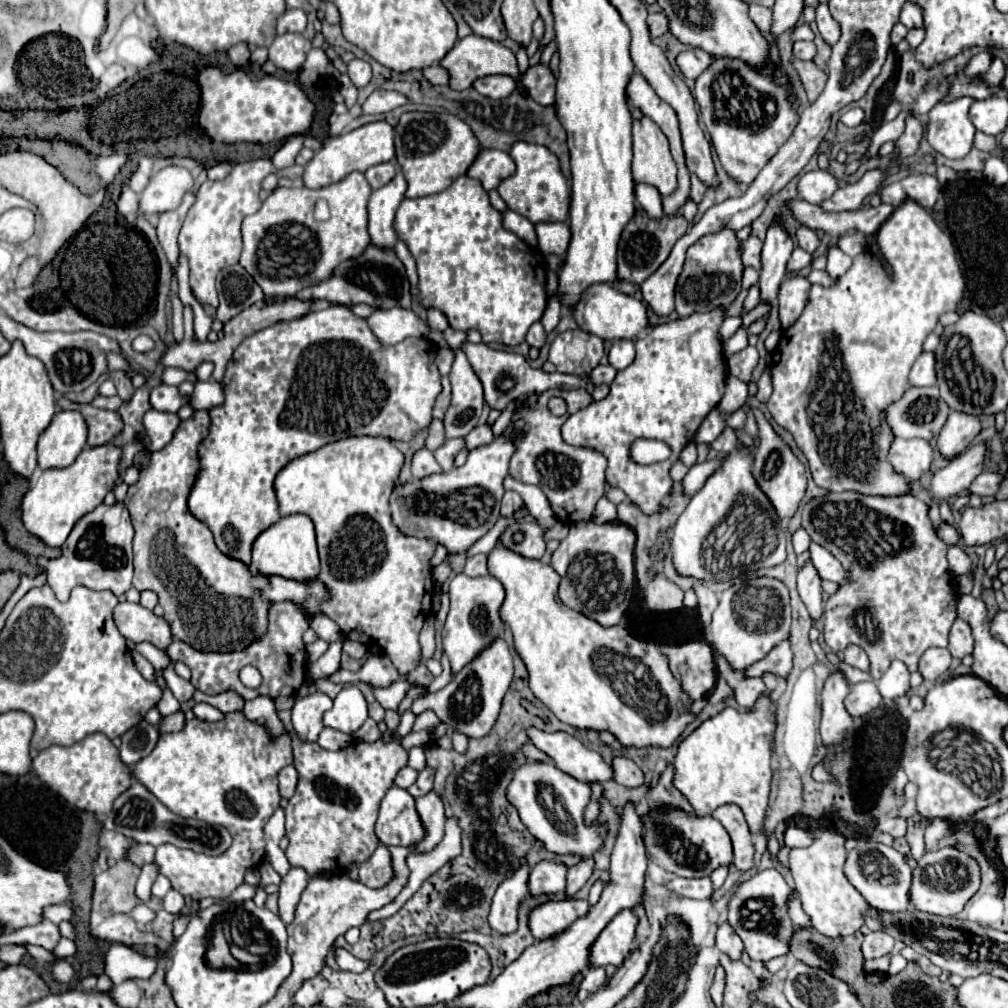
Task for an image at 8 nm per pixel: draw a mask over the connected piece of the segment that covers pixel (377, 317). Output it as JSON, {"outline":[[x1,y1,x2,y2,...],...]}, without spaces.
{"outline":[[374,310,366,318,366,322,382,346,394,346,396,342,402,342,408,336,428,336,428,326,420,322,414,310]]}

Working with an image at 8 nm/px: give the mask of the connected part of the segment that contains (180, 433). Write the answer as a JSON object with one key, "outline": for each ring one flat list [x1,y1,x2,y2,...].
{"outline":[[206,410,194,412,192,418,180,424,172,442,166,448,162,448,160,452,152,452,148,468,140,472,140,480,128,490,124,504,130,512,132,526,136,532,132,586,136,590,154,590,158,594,158,604,164,608,164,618,170,622,172,634,178,636,178,640,190,644,194,650,240,652,268,632,268,610,272,608,272,604,292,602,302,612,306,612,306,616,314,616,320,612,320,606,330,598,330,590,318,578,300,582,284,576,264,576,260,572,254,572,244,562,228,558,218,550,212,538,212,530,190,514,188,496,200,474,198,446,208,436,208,430,210,430,210,414]]}

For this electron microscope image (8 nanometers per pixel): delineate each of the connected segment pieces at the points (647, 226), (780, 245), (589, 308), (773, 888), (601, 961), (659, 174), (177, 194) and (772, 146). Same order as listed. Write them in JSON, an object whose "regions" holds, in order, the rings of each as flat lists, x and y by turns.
{"regions":[[[638,210,636,216,630,220,630,224,624,228,618,244,618,278,640,286,650,274,654,274,660,268,660,264,668,258,676,240,682,238,686,232,688,222,682,218,682,214,674,218,664,216,662,220,650,220,642,210]],[[778,218,772,220,764,248,762,248,762,274,760,274,760,296,764,302,774,304,778,286,786,278,786,262,794,250,794,240,786,232,786,228,778,222]],[[592,284,584,290,580,302,572,312,574,320,584,332,590,332,602,340,632,340,644,328,648,328,648,308,642,300,620,292,618,286,612,284]],[[766,868,752,874,730,896,728,924,742,938,744,948,752,960,766,962,766,960,772,960,776,956,784,956,790,952,788,938,792,938,792,934,796,932,796,926,792,924,788,916,788,904,792,902,792,898,794,898,792,886,776,868]],[[622,910,600,932,600,938,592,942,592,966,620,966,630,952,636,928,636,916,630,910]],[[642,116,640,120,632,120,632,152,634,152,634,160,632,160,634,162,634,182,654,186,662,198,670,196,678,186,676,162,672,162,666,136,656,126,656,122,652,122,648,116]],[[166,166,156,172,140,194,140,210,146,214,162,214,174,210,178,200,194,186,192,174,182,166]],[[716,58,716,62,698,76,694,98,726,174,742,186,754,182,756,174,760,174,776,150,792,136,798,122,796,106,788,100,786,90,774,84,772,70,756,72,740,60]]]}

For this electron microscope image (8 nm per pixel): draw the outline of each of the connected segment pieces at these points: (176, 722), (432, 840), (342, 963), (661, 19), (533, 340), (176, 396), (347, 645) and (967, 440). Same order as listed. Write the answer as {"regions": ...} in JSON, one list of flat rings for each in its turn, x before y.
{"regions":[[[179,712,179,716,165,717,165,724,161,724,161,733,178,732,182,726,184,726,184,713]],[[430,790,428,794,420,796,416,800,416,810,424,822,426,828,426,838,422,842,418,842,414,848,418,848,420,852,428,852,432,850,444,836,444,824,446,824,446,816,444,816,444,804,440,802,440,796]],[[336,948,336,950,334,950,334,954,336,954,336,962,338,962,340,970,360,974,360,972,364,972,364,970,370,966,370,962,366,962,366,960,360,960,360,958,352,956,352,954,350,954,350,952,346,952,344,948]],[[648,14,648,30,650,30,650,38,658,38,668,30,668,20,666,16,660,14]],[[536,322,536,324,530,326,528,336,526,336,526,342,528,342,530,346,536,346,536,348,542,348,542,346,544,346,544,342,546,342,546,332,544,332,542,324]],[[162,384,150,392,150,404,160,412,178,412,184,404,190,404,190,396,182,396,176,386]],[[344,642,344,652,352,658,352,660,360,660,364,654,366,654,366,646,364,644,360,644,360,642]],[[950,412,948,420,938,436,940,452,946,458,952,458,952,456,964,452,976,440,980,430,982,430,980,418,972,418,972,414]]]}

